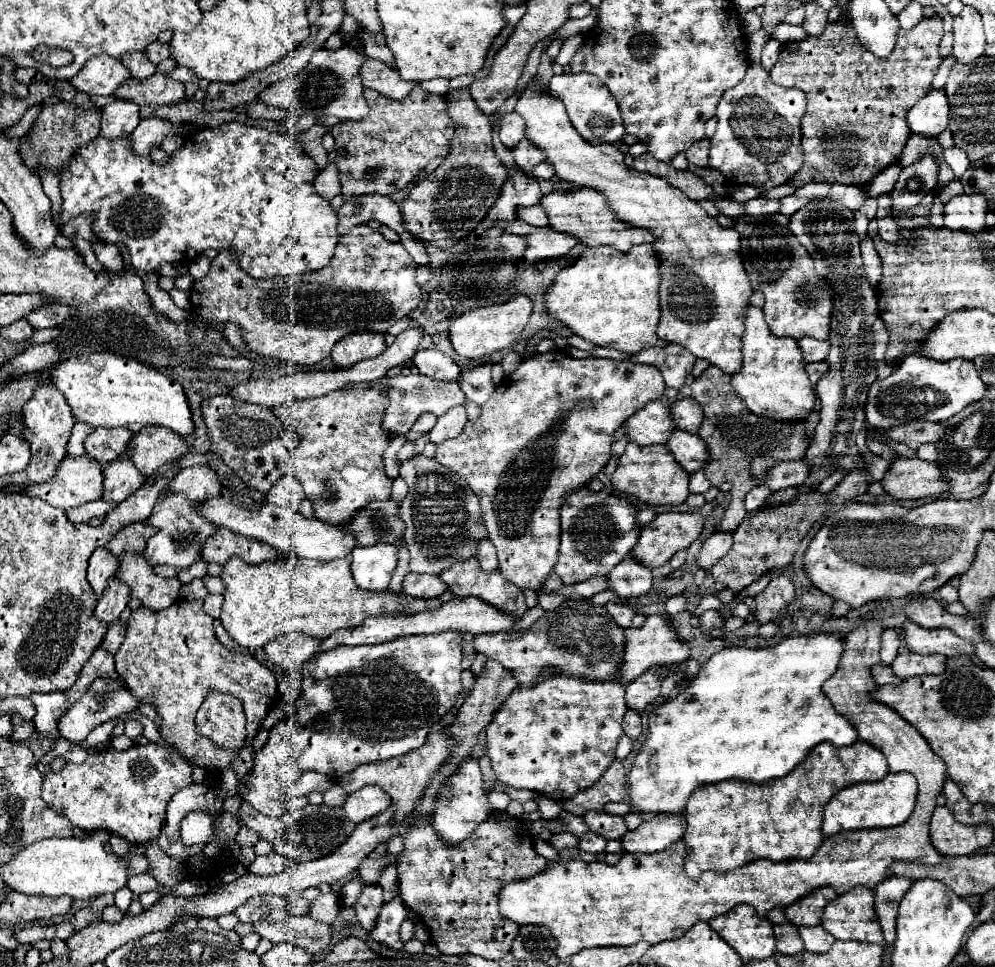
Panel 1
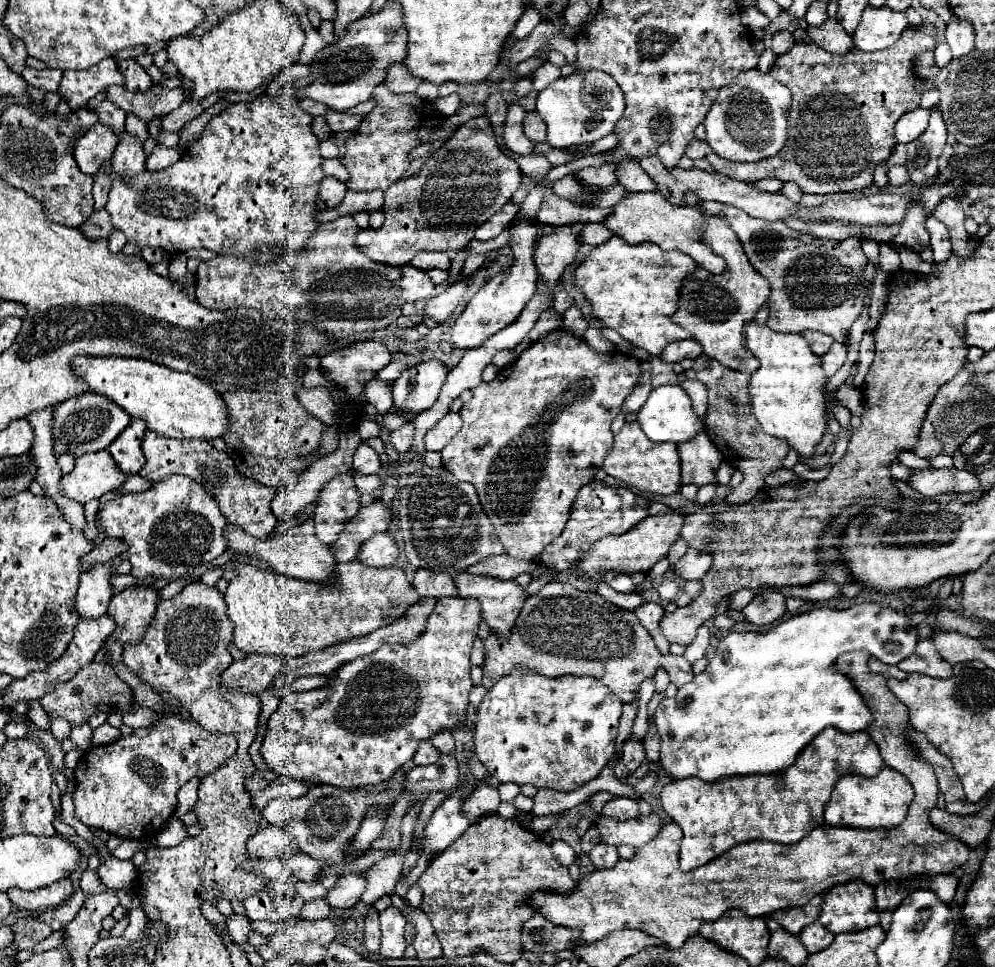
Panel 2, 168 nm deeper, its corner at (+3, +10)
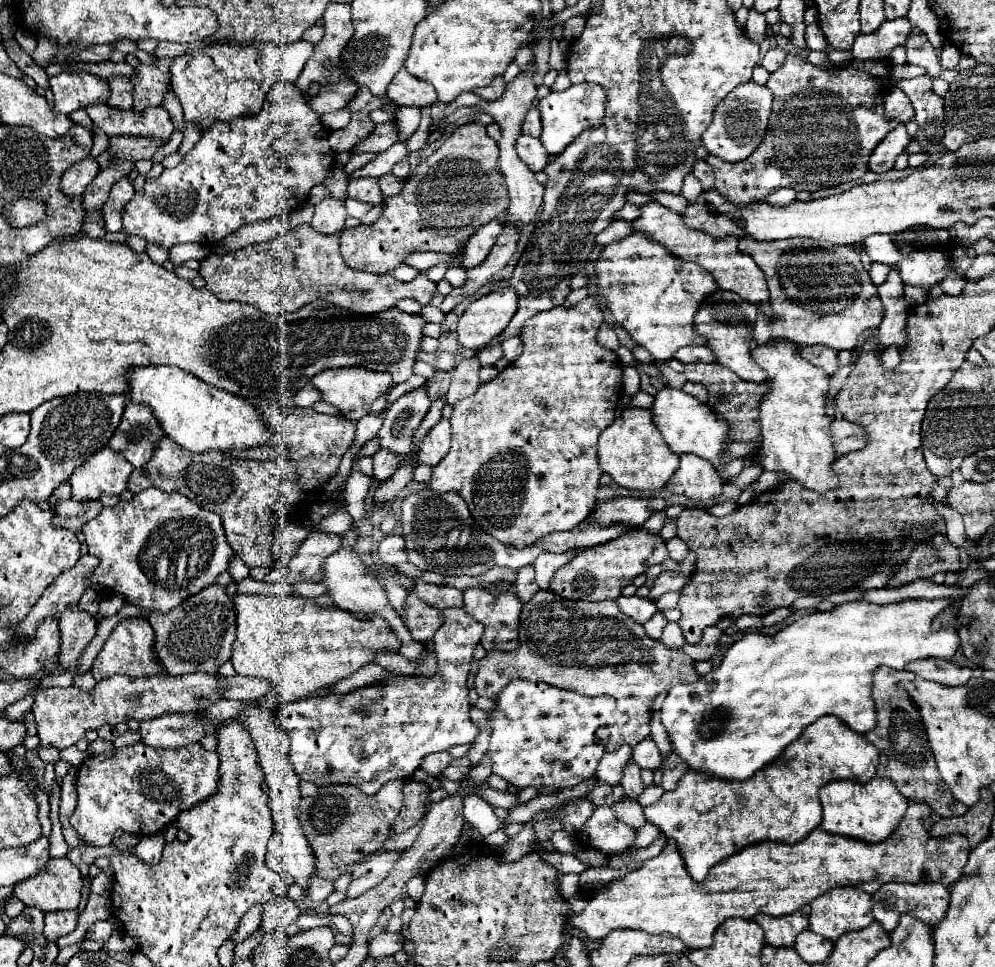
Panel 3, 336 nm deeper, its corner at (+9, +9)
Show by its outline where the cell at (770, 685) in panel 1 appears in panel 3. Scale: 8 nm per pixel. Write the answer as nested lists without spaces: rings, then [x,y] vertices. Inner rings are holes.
[[[908,599],[902,603],[894,603],[894,605],[876,605],[876,603],[868,603],[868,601],[854,601],[854,603],[844,603],[844,605],[836,605],[834,609],[826,611],[826,613],[810,613],[804,615],[802,619],[794,621],[792,625],[788,625],[786,629],[782,629],[780,633],[776,633],[774,637],[762,635],[762,633],[748,633],[744,635],[740,641],[736,641],[734,645],[728,647],[720,667],[712,669],[708,675],[704,675],[700,681],[690,683],[690,685],[676,685],[674,689],[670,689],[670,693],[664,699],[662,705],[662,725],[668,733],[670,743],[674,745],[672,749],[690,765],[690,769],[696,771],[708,771],[714,777],[722,777],[722,779],[738,779],[744,781],[748,777],[752,777],[756,771],[764,769],[766,765],[770,765],[784,749],[786,745],[790,745],[792,741],[796,741],[802,731],[812,725],[814,721],[818,721],[824,715],[834,715],[838,719],[842,719],[850,729],[854,729],[856,733],[868,733],[870,729],[874,729],[876,725],[876,709],[874,709],[874,699],[872,699],[872,675],[880,665],[888,665],[892,669],[904,669],[910,661],[918,661],[918,659],[928,659],[928,657],[938,657],[938,659],[946,659],[950,661],[956,651],[960,649],[960,627],[968,627],[970,625],[970,617],[962,617],[958,611],[954,613],[954,619],[938,629],[932,627],[932,621],[946,611],[948,607],[954,607],[952,599]]]

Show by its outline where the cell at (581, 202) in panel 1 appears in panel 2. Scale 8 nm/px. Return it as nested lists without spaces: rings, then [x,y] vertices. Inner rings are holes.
[[[628,192],[618,204],[612,206],[612,214],[604,220],[604,226],[608,226],[616,236],[624,238],[628,244],[656,242],[664,250],[680,250],[692,256],[698,266],[704,266],[708,272],[716,274],[724,270],[724,260],[700,244],[700,236],[706,230],[704,218],[700,214],[702,212],[698,208],[668,204],[660,192]]]

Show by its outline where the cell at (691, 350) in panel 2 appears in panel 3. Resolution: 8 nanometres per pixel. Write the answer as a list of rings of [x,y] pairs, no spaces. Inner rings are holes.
[[[682,347],[674,357],[682,363],[714,363],[714,353],[708,347]]]

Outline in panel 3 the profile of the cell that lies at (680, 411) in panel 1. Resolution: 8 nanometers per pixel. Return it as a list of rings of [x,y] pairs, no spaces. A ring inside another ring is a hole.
[[[686,383],[682,389],[684,389],[688,395],[696,397],[700,403],[706,403],[706,401],[708,401],[708,391],[706,391],[706,387],[700,385],[700,383]]]

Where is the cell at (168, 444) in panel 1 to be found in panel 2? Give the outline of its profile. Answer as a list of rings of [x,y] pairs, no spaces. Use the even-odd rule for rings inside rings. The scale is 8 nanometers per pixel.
[[[146,430],[142,440],[142,452],[146,456],[146,466],[140,470],[140,476],[158,482],[168,474],[184,474],[202,484],[212,496],[216,496],[220,510],[224,512],[226,520],[240,526],[244,532],[252,534],[254,538],[264,538],[274,530],[274,514],[268,512],[270,500],[274,496],[274,488],[266,488],[246,476],[242,476],[232,458],[226,452],[212,448],[206,440],[176,440],[164,438],[158,432]]]

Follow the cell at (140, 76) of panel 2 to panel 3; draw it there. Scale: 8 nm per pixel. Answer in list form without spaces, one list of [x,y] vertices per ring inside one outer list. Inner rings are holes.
[[[128,77],[110,79],[110,97],[106,105],[114,109],[132,109],[132,85]]]

